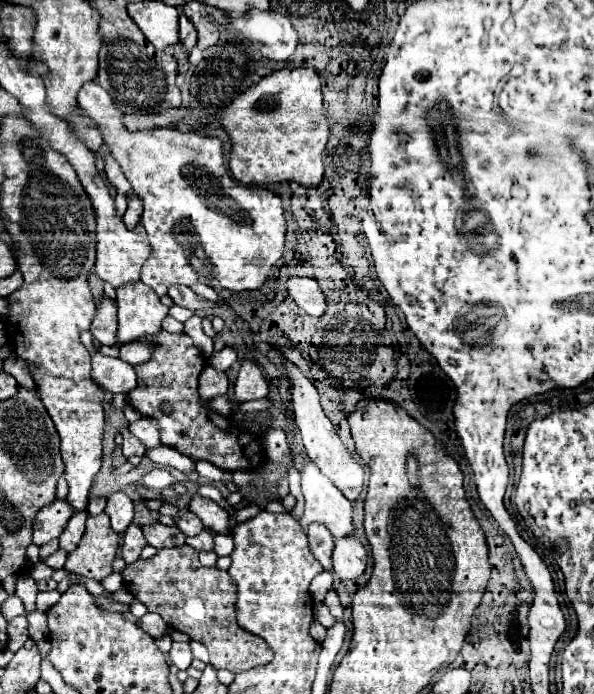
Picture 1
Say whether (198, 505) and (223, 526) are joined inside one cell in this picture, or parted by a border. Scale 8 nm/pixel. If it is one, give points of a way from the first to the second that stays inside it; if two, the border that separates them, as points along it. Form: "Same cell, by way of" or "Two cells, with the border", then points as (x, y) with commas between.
Same cell, by way of (209, 515)

